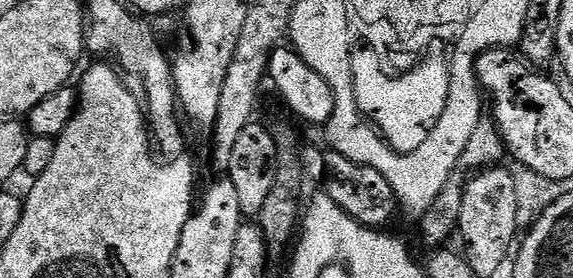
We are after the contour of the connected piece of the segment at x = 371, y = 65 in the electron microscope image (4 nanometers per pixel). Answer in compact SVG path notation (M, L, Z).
M372 51L358 52L355 55L355 68L357 70L357 91L359 95L359 104L363 105L366 113L369 114L372 125L378 130L388 145L395 152L407 155L417 150L419 146L423 146L434 126L436 126L448 98L449 82L451 81L451 68L441 61L440 57L427 60L423 68L413 72L410 76L402 77L396 80L387 80L382 77L379 72L378 59L376 55L372 55Z

